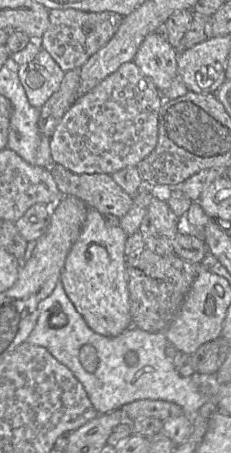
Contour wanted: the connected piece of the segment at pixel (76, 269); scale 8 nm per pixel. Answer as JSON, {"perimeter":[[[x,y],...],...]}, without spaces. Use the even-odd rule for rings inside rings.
{"perimeter":[[[89,208],[60,275],[60,282],[77,312],[94,332],[106,337],[115,337],[132,326],[124,254],[128,237],[120,226],[107,226],[103,215]]]}

